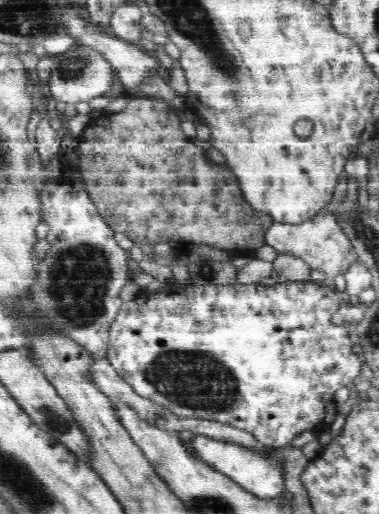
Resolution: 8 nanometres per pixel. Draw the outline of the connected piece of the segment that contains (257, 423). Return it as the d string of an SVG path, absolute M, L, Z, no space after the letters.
M236 281L233 285L198 286L190 284L184 293L170 294L158 291L149 297L138 297L134 301L123 303L109 329L107 358L120 377L127 381L134 388L134 392L141 397L162 405L178 416L230 423L232 427L238 427L238 429L251 433L262 445L278 450L288 446L289 442L302 431L308 431L308 429L316 431L317 428L331 426L338 415L334 395L338 389L348 388L352 380L360 375L362 362L352 352L353 343L346 325L332 324L332 315L341 311L341 297L344 297L344 293L339 293L336 289L320 287L314 281L279 282L273 287L260 284L243 285Z

